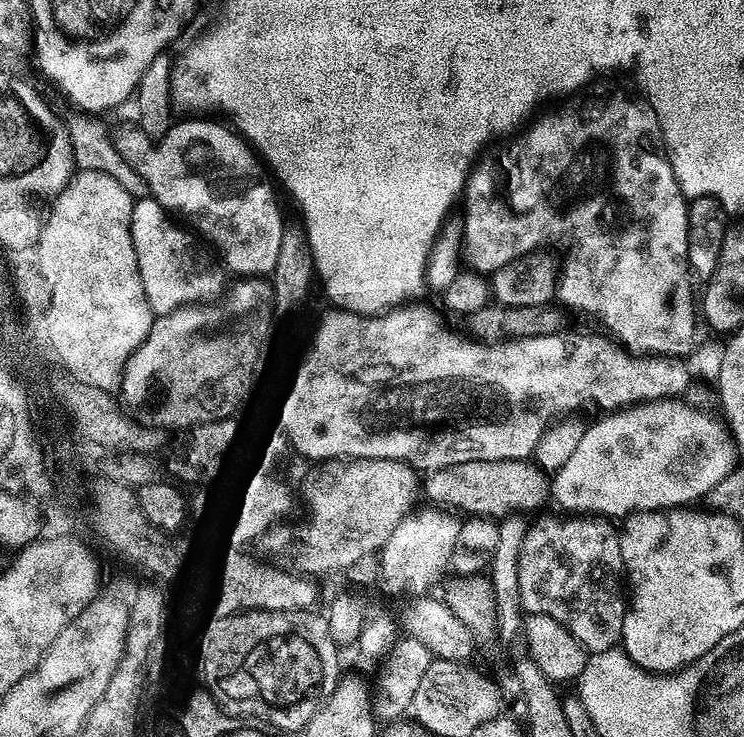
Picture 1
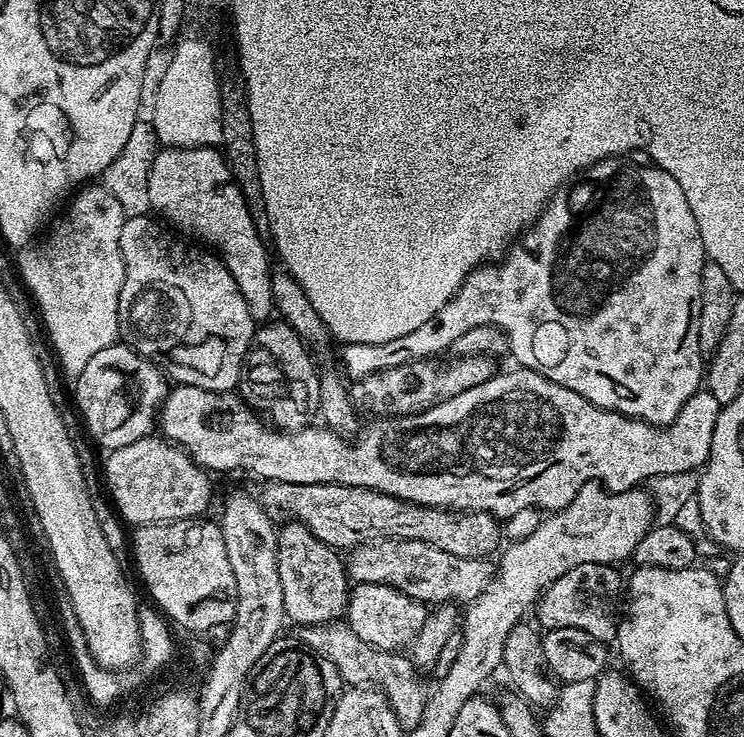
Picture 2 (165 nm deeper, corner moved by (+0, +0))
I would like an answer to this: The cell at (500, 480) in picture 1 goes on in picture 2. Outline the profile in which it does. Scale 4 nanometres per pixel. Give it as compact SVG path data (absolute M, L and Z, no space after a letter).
M268 482L263 487L264 493L259 493L258 499L269 514L279 518L285 512L289 521L304 524L314 538L335 550L353 550L380 540L418 539L460 558L478 559L491 557L491 552L501 547L502 532L497 517L486 512L428 508L424 504L412 504L373 488L349 484Z

